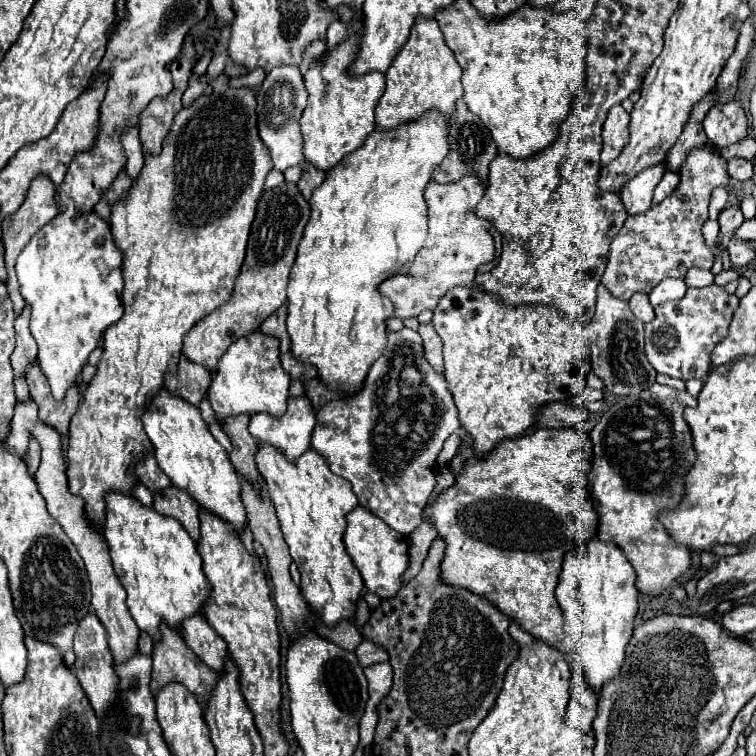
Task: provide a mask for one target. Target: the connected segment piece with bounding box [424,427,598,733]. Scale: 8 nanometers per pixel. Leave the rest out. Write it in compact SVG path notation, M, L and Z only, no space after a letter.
M536 427L526 433L526 437L502 441L484 461L468 459L464 475L440 495L440 499L424 509L424 515L436 523L438 535L446 541L446 555L442 559L442 579L456 587L464 587L472 593L486 597L504 615L516 619L524 631L532 637L540 637L548 645L564 653L572 671L572 697L568 703L566 719L578 727L582 733L592 731L592 721L596 717L596 695L584 683L584 667L580 671L582 659L576 655L572 639L562 631L562 611L556 603L554 589L558 585L558 575L562 569L562 557L574 547L582 545L582 537L590 539L598 529L598 515L592 507L588 473L592 467L592 441L574 427L548 429Z

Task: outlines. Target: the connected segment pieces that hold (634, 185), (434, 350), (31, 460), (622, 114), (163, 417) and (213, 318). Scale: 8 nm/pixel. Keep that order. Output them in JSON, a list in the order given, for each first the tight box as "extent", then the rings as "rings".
[{"extent":[620,163,664,215],"rings":[[[664,163],[660,167],[650,167],[648,171],[642,171],[642,175],[636,175],[630,183],[624,185],[620,197],[628,215],[642,215],[652,207],[654,187],[660,183],[662,175]]]},{"extent":[418,323,444,373],"rings":[[[432,323],[420,325],[418,333],[420,333],[422,341],[424,341],[424,359],[432,365],[432,369],[436,373],[444,373],[444,367],[442,367],[442,343],[440,343],[440,337],[436,335]]]},{"extent":[22,437,40,477],"rings":[[[30,437],[30,445],[28,445],[22,459],[24,459],[26,467],[28,467],[28,473],[34,477],[36,471],[38,471],[38,465],[40,465],[40,445],[38,445],[38,441],[34,437]]]},{"extent":[602,103,630,165],"rings":[[[620,103],[614,105],[602,127],[602,139],[604,139],[602,165],[608,165],[612,159],[616,159],[624,143],[628,143],[628,123],[630,123],[630,113]]]},{"extent":[142,389,248,535],"rings":[[[162,389],[156,395],[156,401],[152,401],[150,409],[142,415],[142,423],[148,439],[154,445],[158,467],[168,475],[170,483],[176,489],[186,491],[200,507],[230,523],[236,535],[242,535],[248,525],[244,503],[240,497],[242,481],[236,471],[232,471],[228,453],[212,437],[208,423],[200,417],[200,409],[194,409],[190,403],[184,403]]]},{"extent":[182,183,310,371],"rings":[[[282,183],[260,197],[256,219],[252,223],[252,231],[248,239],[246,259],[236,279],[232,299],[222,307],[218,307],[216,311],[212,311],[210,315],[206,315],[184,337],[182,353],[188,357],[190,363],[214,371],[218,359],[234,341],[254,333],[266,317],[270,317],[276,309],[280,309],[286,303],[288,275],[290,275],[290,267],[294,265],[296,247],[302,239],[302,231],[308,221],[308,215],[310,215],[310,205],[308,201],[304,201],[296,185]]]}]

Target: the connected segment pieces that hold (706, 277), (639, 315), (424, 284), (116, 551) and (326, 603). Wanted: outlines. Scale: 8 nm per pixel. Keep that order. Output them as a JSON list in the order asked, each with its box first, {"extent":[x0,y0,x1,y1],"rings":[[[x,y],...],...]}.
[{"extent":[684,269,714,289],"rings":[[[692,269],[692,271],[688,271],[688,275],[684,277],[684,281],[686,281],[688,287],[696,287],[696,289],[700,289],[700,287],[708,287],[708,285],[712,285],[712,283],[714,283],[714,275],[712,275],[710,271]]]},{"extent":[628,293,654,323],"rings":[[[636,293],[636,295],[630,299],[628,305],[630,305],[630,309],[632,309],[632,313],[634,313],[636,319],[640,319],[642,323],[650,323],[650,321],[652,321],[652,317],[654,317],[654,307],[650,305],[648,295]]]},{"extent":[380,179,494,317],"rings":[[[462,179],[462,183],[440,185],[430,181],[426,187],[428,203],[428,239],[418,251],[414,265],[408,273],[394,275],[380,285],[380,293],[392,299],[396,307],[396,317],[418,317],[422,311],[434,311],[440,297],[454,287],[472,287],[478,265],[494,259],[494,241],[488,233],[490,223],[486,219],[476,219],[474,207],[482,199],[486,187],[480,187],[476,179]]]},{"extent":[104,493,212,641],"rings":[[[108,493],[104,537],[108,541],[114,571],[128,593],[126,605],[130,615],[138,629],[148,633],[152,641],[162,639],[162,623],[180,633],[182,621],[202,611],[212,587],[202,571],[202,557],[196,551],[196,543],[176,519],[168,519],[144,507],[134,497]]]},{"extent":[256,447,364,627],"rings":[[[258,447],[256,467],[264,477],[270,499],[276,507],[284,541],[290,547],[290,555],[302,575],[300,587],[304,601],[326,627],[336,627],[340,621],[354,617],[364,583],[342,543],[346,515],[358,505],[352,485],[328,471],[324,457],[316,455],[312,449],[296,459],[296,463],[288,463],[284,455],[272,451],[272,447]]]}]

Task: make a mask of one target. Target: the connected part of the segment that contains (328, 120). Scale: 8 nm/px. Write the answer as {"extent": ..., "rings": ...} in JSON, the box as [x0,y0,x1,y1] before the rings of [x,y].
{"extent":[300,21,384,171],"rings":[[[360,21],[350,25],[350,37],[340,43],[322,65],[314,65],[306,71],[304,83],[308,91],[308,107],[302,113],[300,127],[304,139],[304,157],[320,171],[330,171],[346,155],[356,151],[366,137],[376,129],[374,109],[384,93],[384,75],[368,73],[360,77],[346,77],[346,67],[354,59],[356,43],[360,37]]]}

